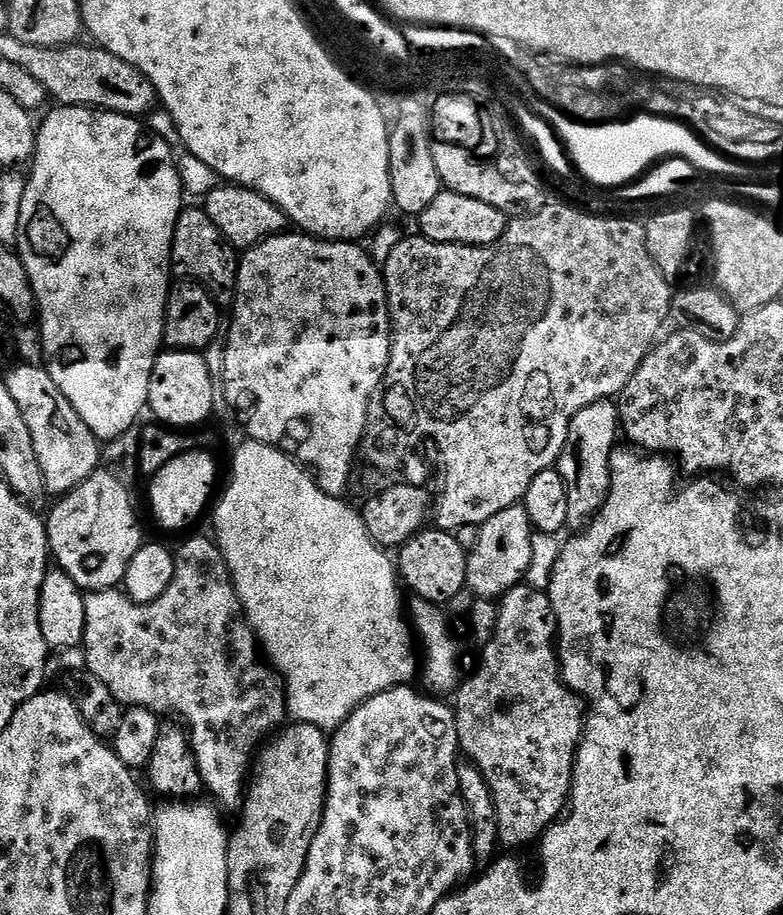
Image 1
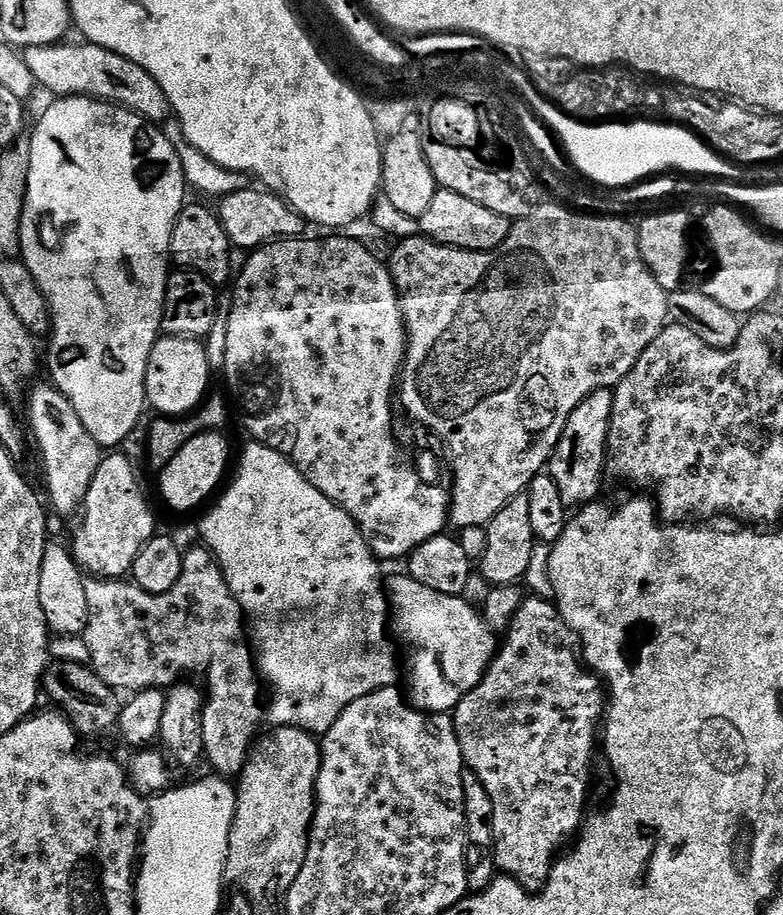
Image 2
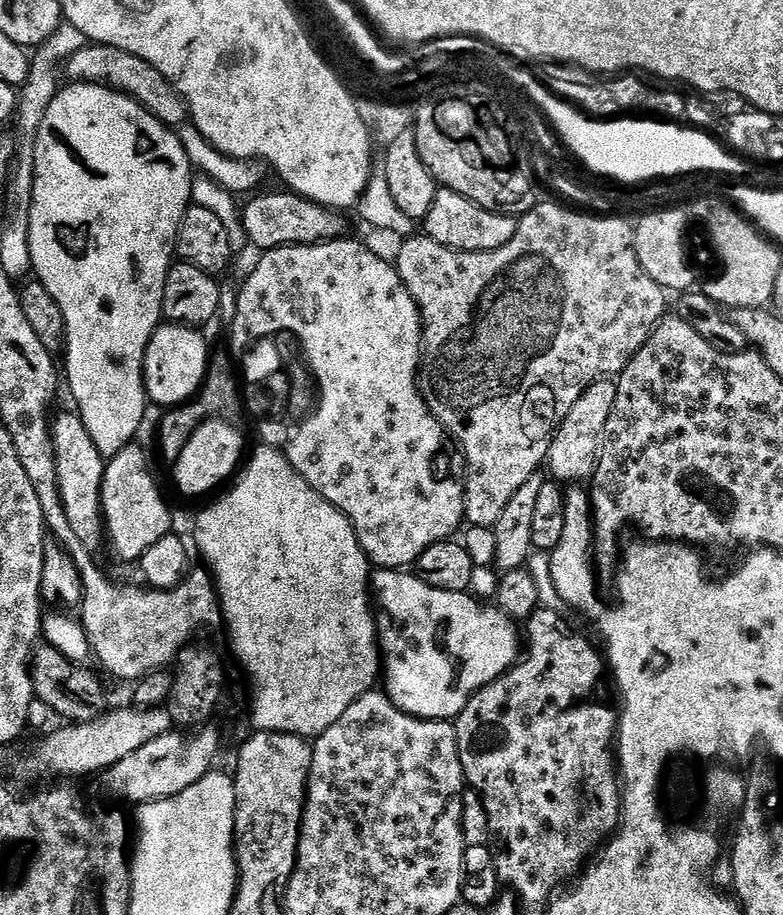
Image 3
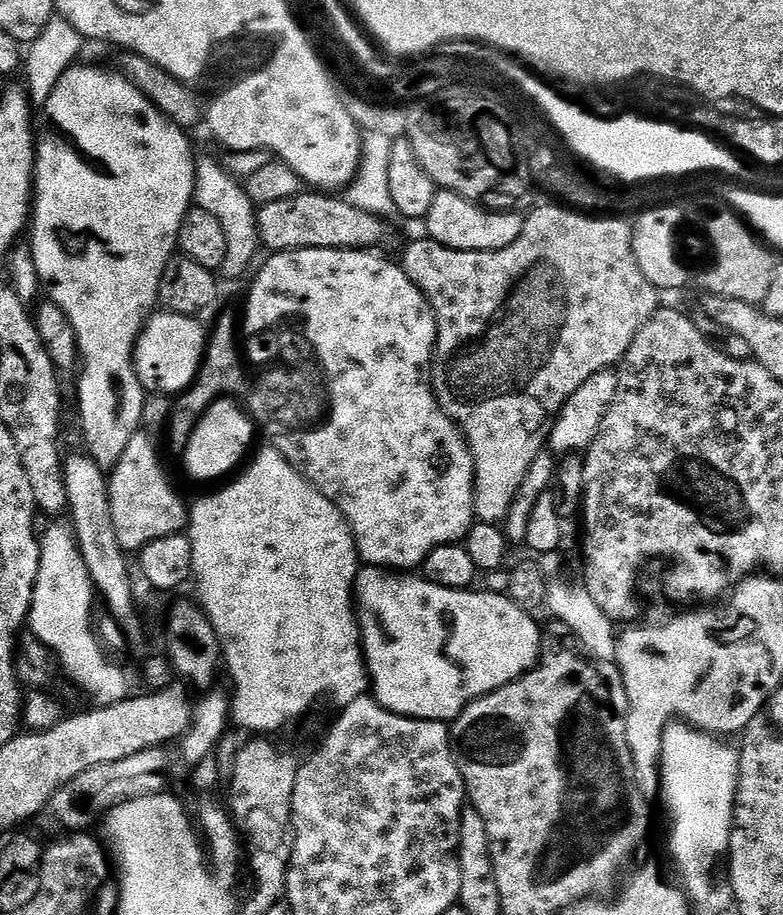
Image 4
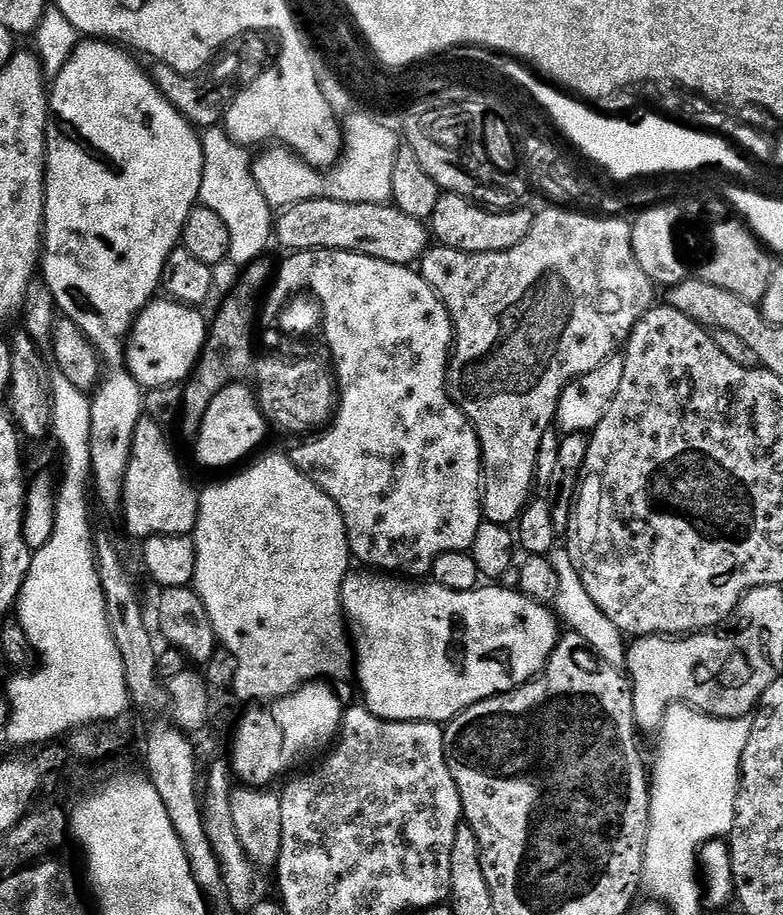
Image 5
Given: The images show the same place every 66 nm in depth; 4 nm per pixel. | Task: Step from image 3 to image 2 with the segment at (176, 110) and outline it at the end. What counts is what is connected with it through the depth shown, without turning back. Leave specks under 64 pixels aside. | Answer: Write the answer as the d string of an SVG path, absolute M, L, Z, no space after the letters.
M68 43L23 49L26 66L30 66L41 89L53 92L51 95L56 98L89 96L91 100L104 100L108 104L137 112L143 120L151 120L157 126L163 125L173 115L162 86L158 86L158 82L154 82L154 78L150 78L150 74L138 66L138 62L130 62L130 58L122 58L122 54L114 54L114 50L106 50L97 44Z

